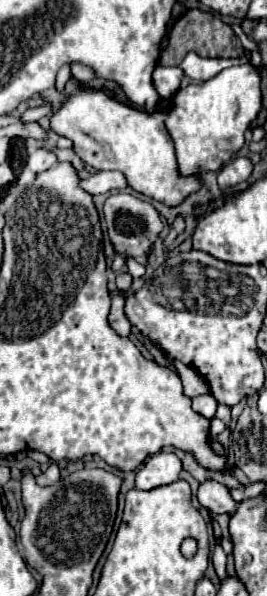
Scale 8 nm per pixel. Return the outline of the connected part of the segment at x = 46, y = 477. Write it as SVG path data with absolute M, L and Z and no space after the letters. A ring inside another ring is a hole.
M56 463L50 465L50 467L36 477L36 482L40 486L51 486L60 480L60 468Z

